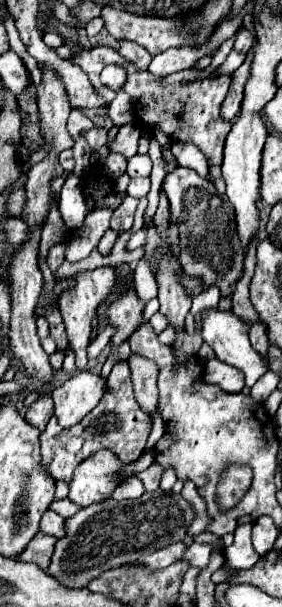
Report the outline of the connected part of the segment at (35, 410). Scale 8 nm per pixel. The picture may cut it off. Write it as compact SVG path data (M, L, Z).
M45 395L45 397L37 399L37 401L27 409L25 419L27 419L29 425L33 425L33 427L37 427L39 431L43 431L45 425L47 425L47 421L51 419L51 415L53 415L53 399L51 399L49 395Z

